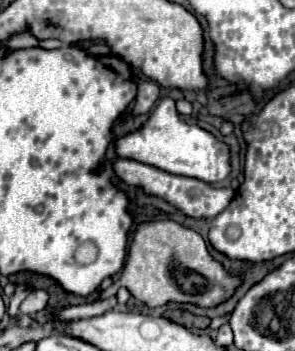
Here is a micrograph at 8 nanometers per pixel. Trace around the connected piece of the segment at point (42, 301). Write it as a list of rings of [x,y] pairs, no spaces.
[[[33,290],[19,306],[19,312],[25,316],[31,316],[35,312],[41,312],[47,306],[47,292],[45,290]]]

